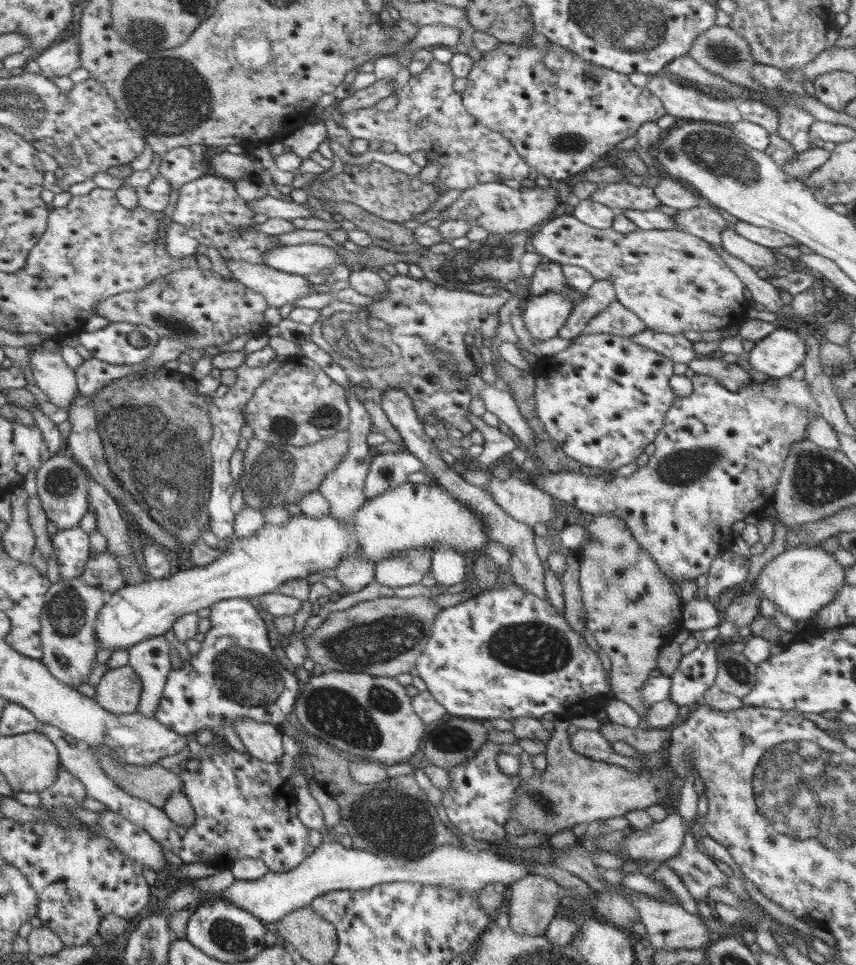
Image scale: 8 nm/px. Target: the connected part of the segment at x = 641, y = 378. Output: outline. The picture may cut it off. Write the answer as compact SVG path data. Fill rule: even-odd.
M588 334L588 336L578 336L572 339L571 345L559 353L540 357L532 366L532 373L536 377L535 394L536 414L544 424L544 430L552 440L556 440L561 450L579 464L589 467L604 469L605 471L616 472L621 466L634 463L637 458L645 452L645 448L650 442L654 442L656 435L664 424L664 419L672 401L676 398L672 388L668 384L670 377L675 374L673 370L674 362L670 358L664 358L662 354L656 354L654 350L648 350L636 342L632 342L630 337L616 336L616 334Z

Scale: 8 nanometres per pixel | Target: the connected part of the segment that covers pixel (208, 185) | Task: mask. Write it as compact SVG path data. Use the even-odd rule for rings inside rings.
M206 174L179 189L172 223L165 230L164 247L172 259L193 256L197 245L203 244L218 249L224 260L264 266L263 254L272 248L279 248L280 244L275 236L252 231L239 234L235 231L241 225L254 225L256 222L253 220L254 214L247 208L247 202L238 196L234 186L234 183Z

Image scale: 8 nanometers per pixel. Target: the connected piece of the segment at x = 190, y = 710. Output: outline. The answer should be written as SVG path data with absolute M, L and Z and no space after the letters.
M228 598L210 607L211 627L201 642L201 650L192 655L190 663L183 662L179 670L168 674L163 695L153 718L169 730L182 736L197 734L202 729L221 730L222 723L233 723L238 718L250 718L258 723L278 726L285 722L296 703L302 687L298 679L288 672L272 652L265 622L246 598Z

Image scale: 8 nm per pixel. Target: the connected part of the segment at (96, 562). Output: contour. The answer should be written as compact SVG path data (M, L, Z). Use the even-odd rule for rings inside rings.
M110 550L89 556L80 577L88 585L106 592L107 595L126 586L124 576L120 574L120 566L118 566L116 558L110 554Z

